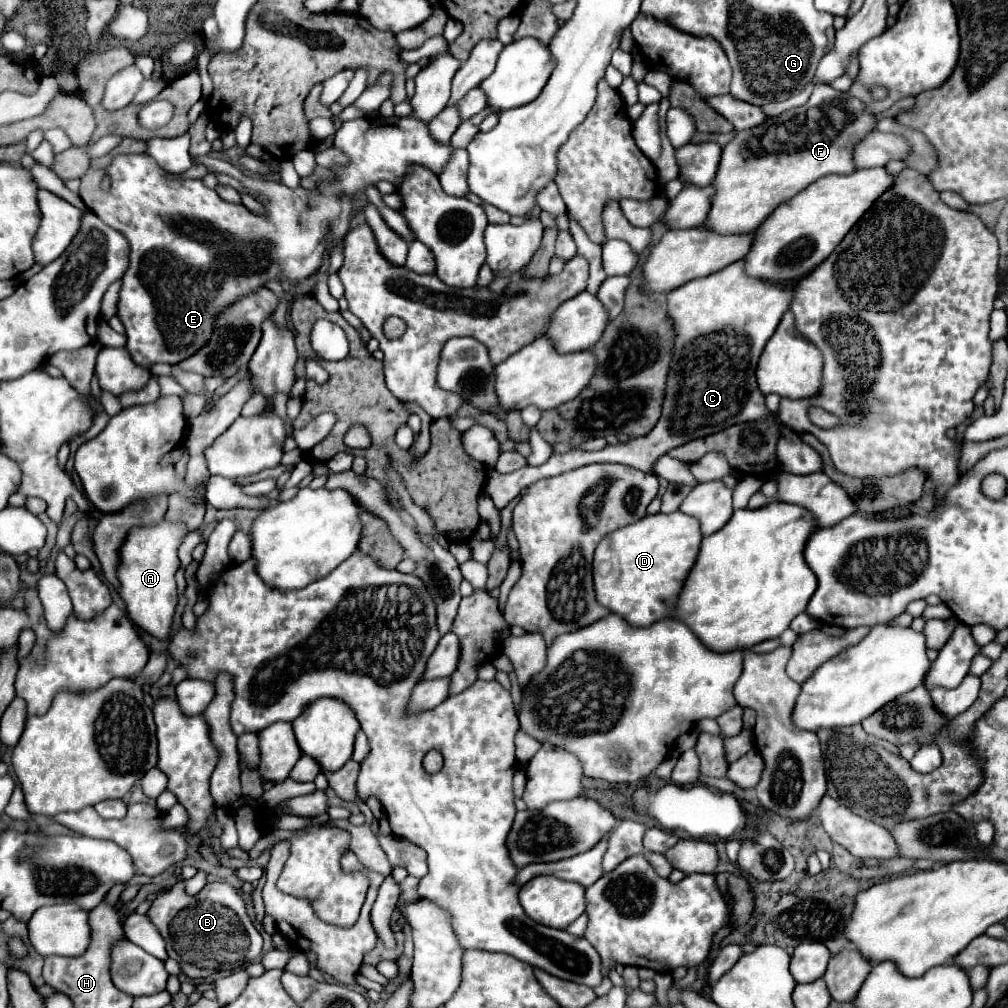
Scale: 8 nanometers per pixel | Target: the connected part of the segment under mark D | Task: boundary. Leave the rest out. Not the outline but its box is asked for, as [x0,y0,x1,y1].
[593,511,701,627]

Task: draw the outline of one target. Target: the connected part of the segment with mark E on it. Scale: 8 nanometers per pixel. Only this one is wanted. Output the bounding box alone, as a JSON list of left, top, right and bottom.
[79,117,451,371]

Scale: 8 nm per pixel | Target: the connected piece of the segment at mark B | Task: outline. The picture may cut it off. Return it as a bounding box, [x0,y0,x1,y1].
[147,881,263,979]

